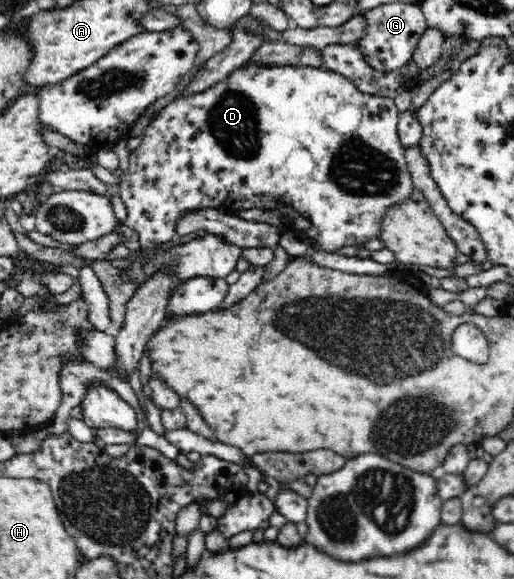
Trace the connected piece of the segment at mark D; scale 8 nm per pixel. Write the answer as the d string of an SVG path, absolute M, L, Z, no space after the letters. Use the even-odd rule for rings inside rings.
M297 65L239 67L223 82L207 87L199 94L179 97L155 115L142 136L142 142L130 151L127 174L122 176L119 185L116 186L129 213L127 220L124 221L125 225L139 233L141 247L149 247L171 241L175 234L175 222L185 212L205 208L228 212L259 209L262 212L279 213L286 221L283 233L298 235L306 245L321 248L328 253L335 253L343 247L365 245L379 238L387 212L399 204L409 202L414 194L415 188L405 158L407 148L401 144L398 135L399 114L394 99L365 94L352 80L337 72Z

